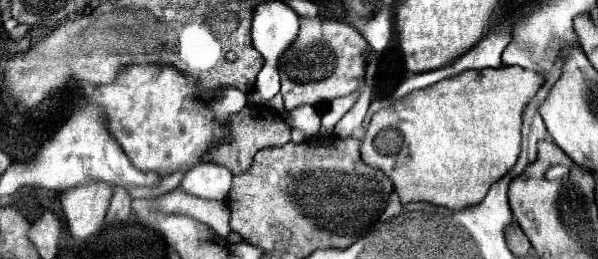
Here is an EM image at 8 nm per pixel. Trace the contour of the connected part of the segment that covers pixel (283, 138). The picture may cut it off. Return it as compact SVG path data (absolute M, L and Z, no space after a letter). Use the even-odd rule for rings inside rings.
M254 106L254 108L244 108L238 114L232 114L228 118L228 134L222 140L222 144L214 146L208 150L206 160L226 166L232 174L242 174L250 168L252 158L258 150L262 148L272 148L272 146L284 146L286 142L290 142L290 126L278 116L274 114L270 108L262 108L262 106Z

